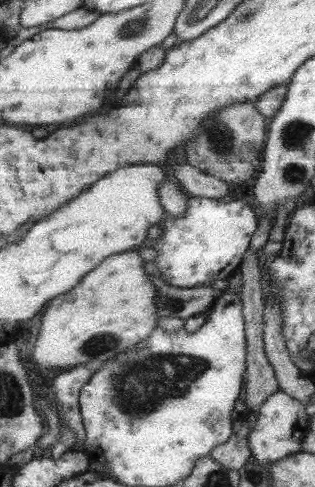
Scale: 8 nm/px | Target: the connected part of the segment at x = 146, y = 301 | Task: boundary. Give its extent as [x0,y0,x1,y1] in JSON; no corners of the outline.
[32,250,158,371]

